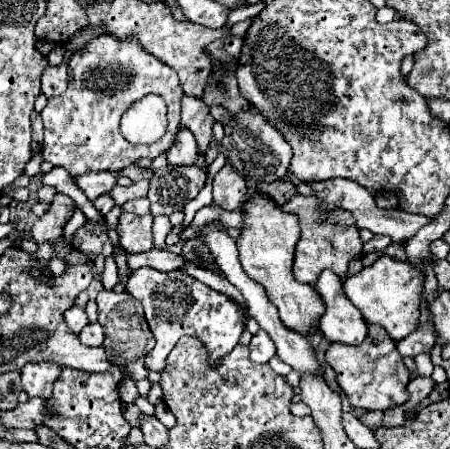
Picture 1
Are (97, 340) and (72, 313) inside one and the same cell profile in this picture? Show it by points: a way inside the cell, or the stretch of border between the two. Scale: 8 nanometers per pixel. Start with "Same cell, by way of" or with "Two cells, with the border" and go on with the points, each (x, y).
Two cells, with the border (78, 335), (82, 332), (82, 329), (85, 326), (87, 326), (87, 324), (90, 324)

